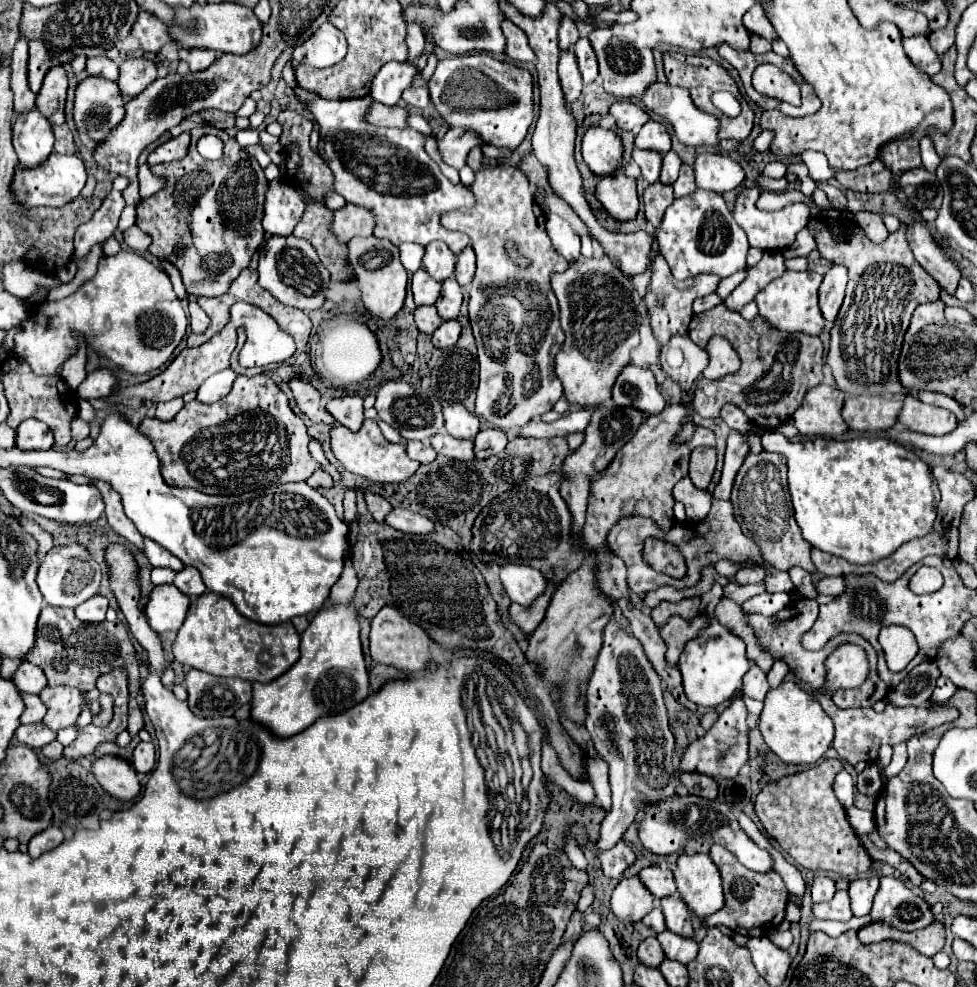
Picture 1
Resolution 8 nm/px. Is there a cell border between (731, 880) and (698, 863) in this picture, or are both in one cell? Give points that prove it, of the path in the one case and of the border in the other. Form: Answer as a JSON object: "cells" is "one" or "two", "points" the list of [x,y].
{"cells":"two","points":[[704,922],[706,918],[713,916],[713,913],[719,912],[725,906],[721,874],[716,864],[712,862],[709,853]]}

